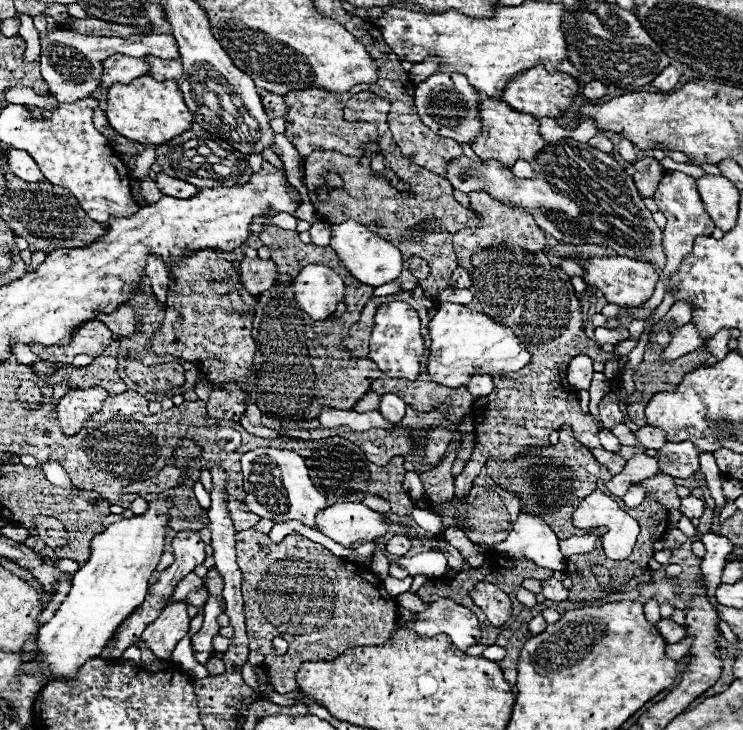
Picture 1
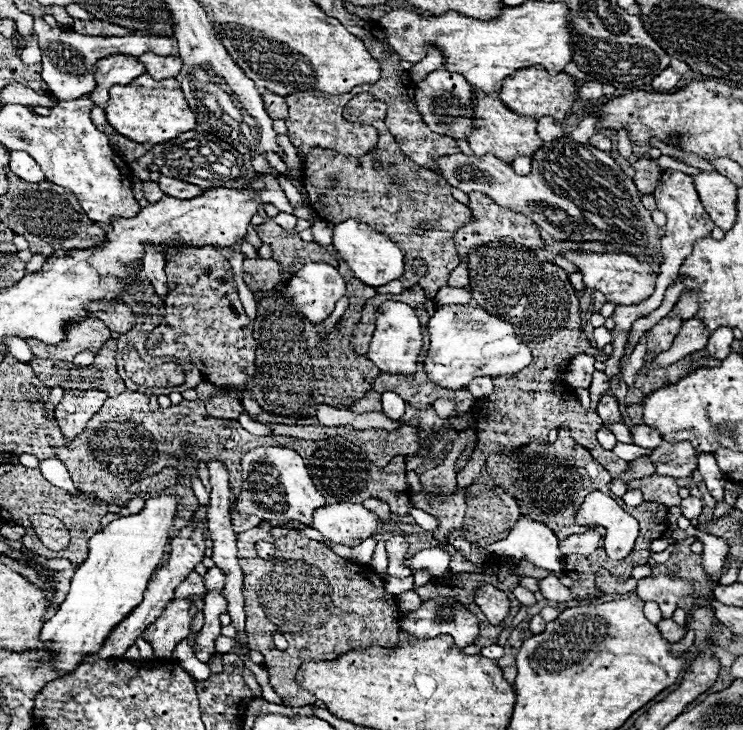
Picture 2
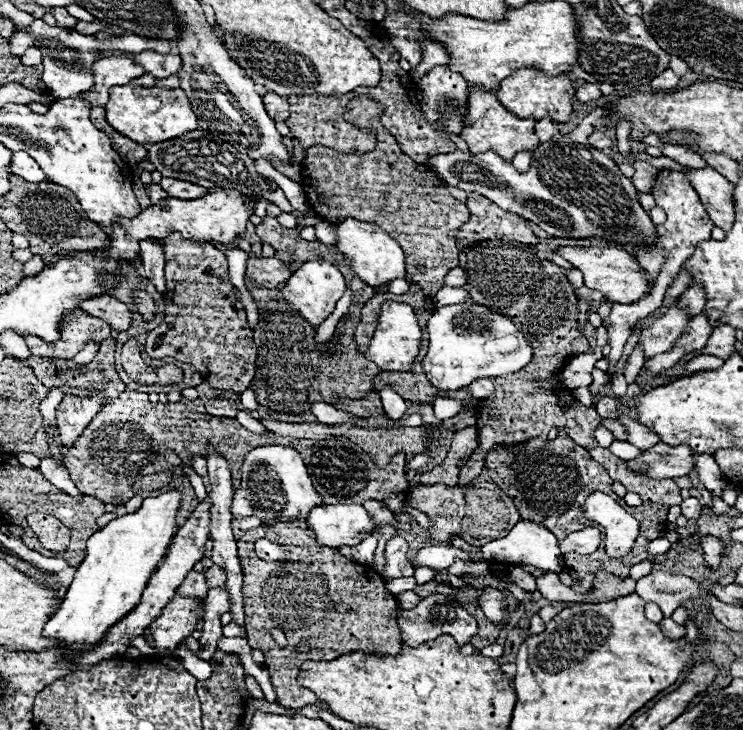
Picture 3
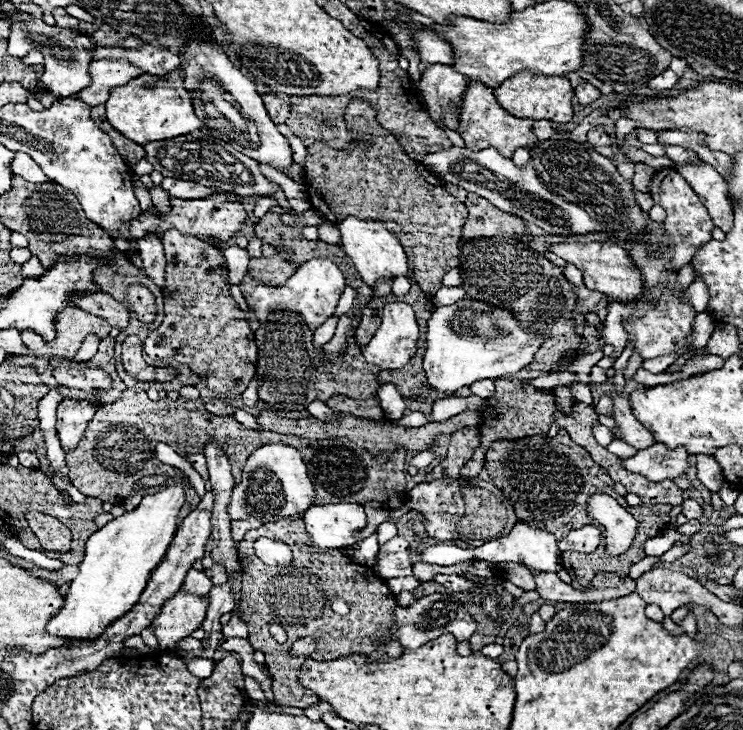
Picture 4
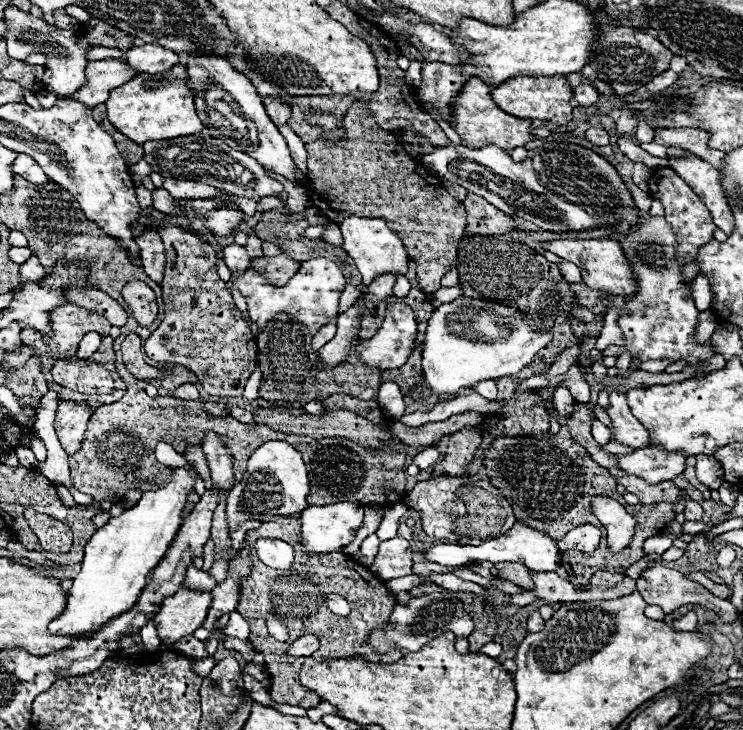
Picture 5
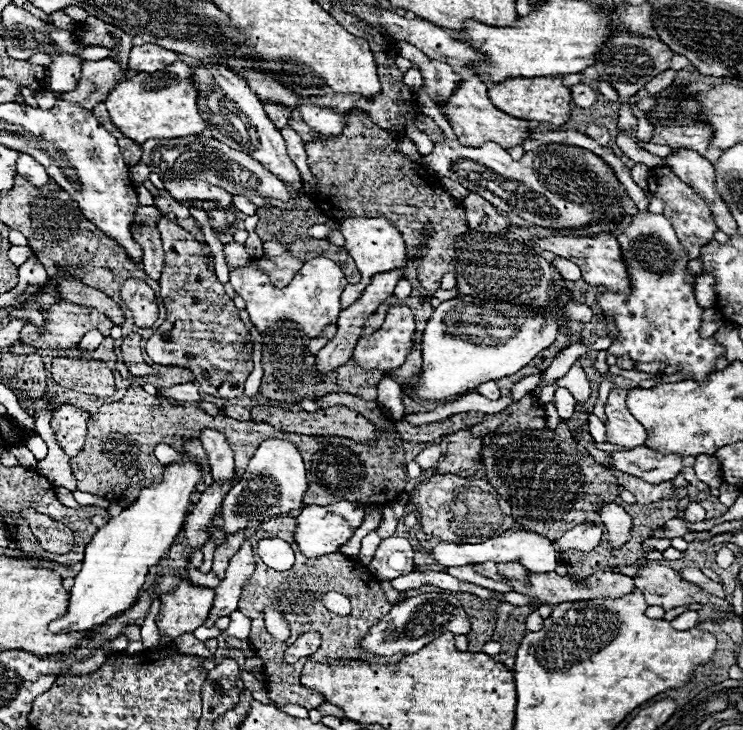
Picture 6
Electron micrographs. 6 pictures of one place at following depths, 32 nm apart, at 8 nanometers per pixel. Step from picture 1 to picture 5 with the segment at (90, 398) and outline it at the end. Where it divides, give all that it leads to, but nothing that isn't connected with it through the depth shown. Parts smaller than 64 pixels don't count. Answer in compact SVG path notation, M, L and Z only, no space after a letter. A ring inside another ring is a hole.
M60 402L58 404L54 430L58 434L62 448L68 454L76 454L80 450L90 416L92 416L92 410L88 410L86 406L80 406L74 402Z

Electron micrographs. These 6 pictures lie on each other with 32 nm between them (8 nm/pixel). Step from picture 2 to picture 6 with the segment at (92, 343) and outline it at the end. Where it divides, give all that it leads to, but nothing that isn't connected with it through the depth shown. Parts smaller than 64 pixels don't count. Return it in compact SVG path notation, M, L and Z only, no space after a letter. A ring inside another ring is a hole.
M66 300L56 302L56 306L50 306L48 310L42 310L44 314L44 326L36 328L34 324L24 324L24 342L32 344L34 348L74 348L81 340L80 337L92 329L99 330L104 336L110 336L112 322L104 314L100 314L94 308L87 308Z

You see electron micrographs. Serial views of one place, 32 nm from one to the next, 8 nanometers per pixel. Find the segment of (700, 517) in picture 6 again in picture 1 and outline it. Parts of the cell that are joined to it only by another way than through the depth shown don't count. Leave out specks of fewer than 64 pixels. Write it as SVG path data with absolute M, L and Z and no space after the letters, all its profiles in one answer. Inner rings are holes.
M688 496L688 498L682 498L682 504L680 504L680 512L688 518L700 518L702 512L704 512L704 500L696 498L696 496Z

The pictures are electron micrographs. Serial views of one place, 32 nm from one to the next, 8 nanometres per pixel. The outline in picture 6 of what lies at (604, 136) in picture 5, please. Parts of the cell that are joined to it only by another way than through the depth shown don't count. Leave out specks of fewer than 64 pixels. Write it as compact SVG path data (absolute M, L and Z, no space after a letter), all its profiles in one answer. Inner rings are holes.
M590 124L590 126L586 128L586 134L588 134L590 138L594 138L596 142L600 142L602 146L606 146L606 144L610 142L610 134L608 134L608 128L604 128L604 126L596 126L596 124Z

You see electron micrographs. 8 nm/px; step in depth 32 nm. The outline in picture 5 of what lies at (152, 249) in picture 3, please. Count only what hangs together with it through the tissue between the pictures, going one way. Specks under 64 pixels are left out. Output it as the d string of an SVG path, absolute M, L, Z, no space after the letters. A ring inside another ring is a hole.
M146 228L142 232L142 236L134 236L136 244L142 250L142 270L156 282L162 282L162 274L164 274L164 248L162 248L162 240L160 234L154 228Z

